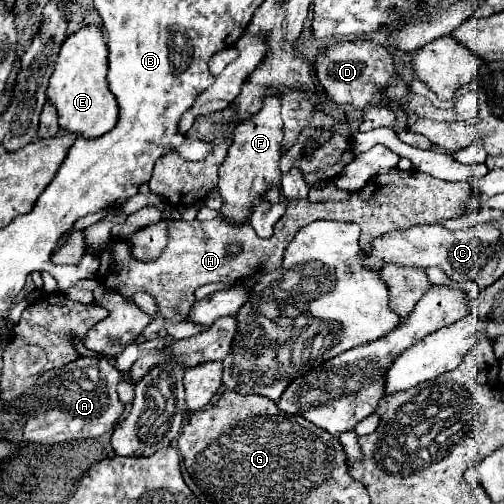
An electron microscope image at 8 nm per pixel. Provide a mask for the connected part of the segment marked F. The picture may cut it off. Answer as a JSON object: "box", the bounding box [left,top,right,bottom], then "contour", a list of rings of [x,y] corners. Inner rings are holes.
{"box":[220,93,282,221],"contour":[[[280,93],[268,95],[262,109],[240,123],[234,129],[234,145],[228,151],[228,157],[220,165],[220,195],[224,207],[220,213],[230,221],[246,221],[252,201],[266,193],[272,185],[280,185],[280,157],[282,157],[282,119],[280,119]]]}

